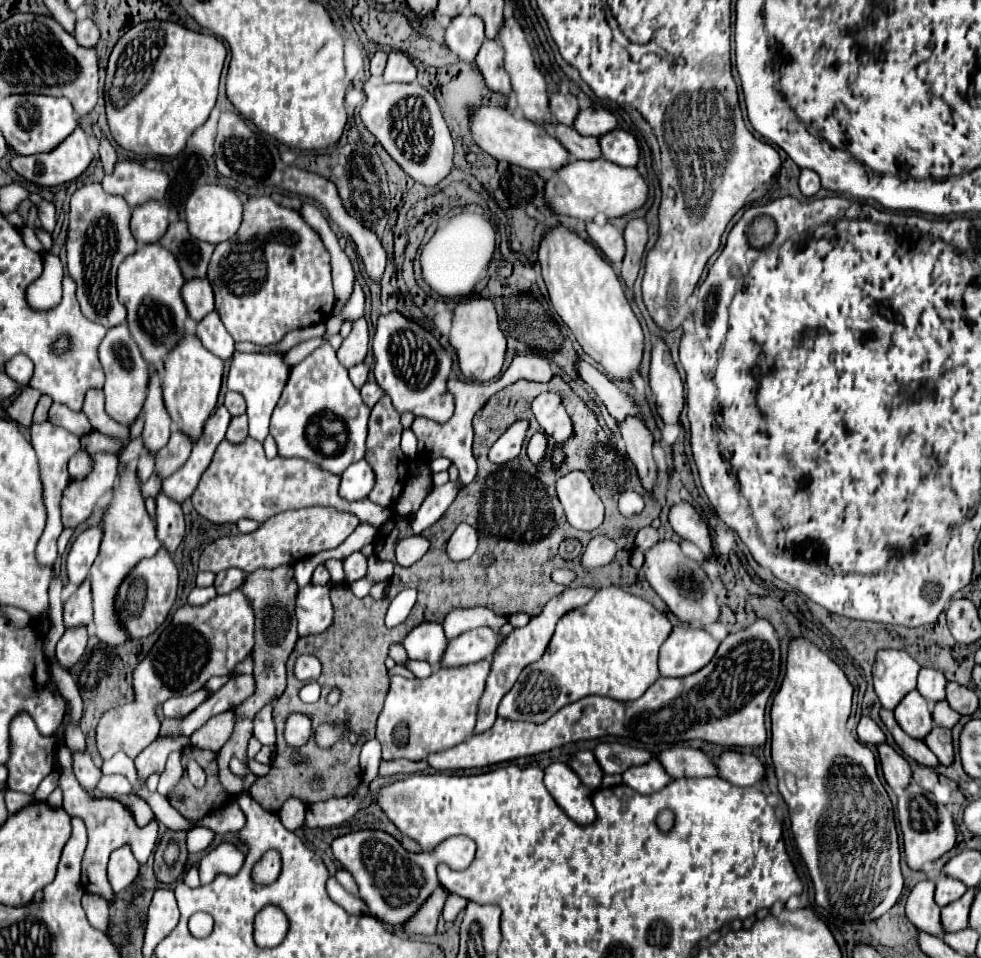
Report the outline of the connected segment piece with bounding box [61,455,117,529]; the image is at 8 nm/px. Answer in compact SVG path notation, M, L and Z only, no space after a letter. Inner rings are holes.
M93 455L95 467L83 481L71 481L63 491L61 513L65 527L77 527L91 517L93 509L102 499L110 502L117 476L117 457L115 455Z

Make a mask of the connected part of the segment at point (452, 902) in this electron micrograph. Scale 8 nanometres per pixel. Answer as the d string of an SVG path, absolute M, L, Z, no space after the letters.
M451 893L451 895L445 899L445 909L443 909L445 919L447 919L447 921L453 921L453 919L459 915L459 911L465 909L465 905L467 905L467 899Z

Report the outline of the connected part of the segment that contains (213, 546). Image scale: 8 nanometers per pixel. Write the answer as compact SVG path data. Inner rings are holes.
M327 507L285 511L281 515L275 515L273 519L267 519L253 533L221 537L221 539L209 543L205 547L205 551L201 553L199 569L219 573L229 567L239 567L239 569L251 573L259 567L279 567L283 563L293 565L301 559L307 559L309 555L339 547L357 527L359 527L359 519L355 515L339 513L339 511L333 511Z

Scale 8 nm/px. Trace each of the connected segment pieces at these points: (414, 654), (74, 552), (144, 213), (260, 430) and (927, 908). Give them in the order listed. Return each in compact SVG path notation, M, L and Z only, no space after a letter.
M419 623L403 639L403 647L411 659L421 659L437 669L439 659L447 647L447 637L439 623Z
M101 523L89 527L85 533L81 533L67 557L67 579L71 585L81 585L89 569L97 557L97 551L101 547Z
M149 201L133 209L131 233L139 245L159 243L169 227L169 209L159 201Z
M271 351L271 353L237 353L233 355L229 375L227 375L227 387L229 391L237 391L247 401L247 417L249 417L249 437L263 443L269 435L269 419L277 405L281 391L289 379L291 367L285 361L283 351Z
M931 879L919 881L907 897L905 913L917 929L933 933L933 935L943 935L941 919L939 919L941 909L933 901L933 891L935 891L935 881Z

